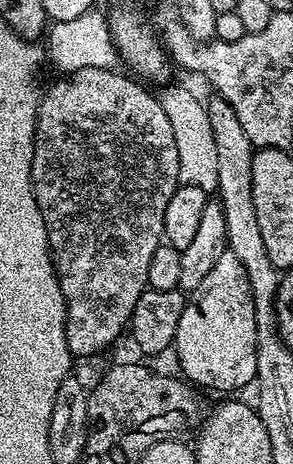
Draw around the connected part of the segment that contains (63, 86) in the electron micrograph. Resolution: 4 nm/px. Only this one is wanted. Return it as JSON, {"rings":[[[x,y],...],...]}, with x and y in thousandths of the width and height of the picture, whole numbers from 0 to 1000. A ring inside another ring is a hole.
{"rings":[[[280,147],[229,164],[195,166],[177,188],[147,196],[130,250],[123,252],[123,308],[109,338],[109,412],[123,425],[130,448],[143,457],[143,474],[157,483],[164,532],[177,545],[177,567],[191,593],[205,597],[205,619],[225,664],[225,741],[263,774],[300,772],[338,754],[375,744],[410,718],[440,709],[457,672],[457,655],[471,655],[471,638],[505,616],[512,560],[526,543],[563,519],[556,468],[567,444],[618,399],[608,379],[608,310],[594,310],[594,276],[580,267],[580,250],[567,250],[567,233],[553,233],[543,209],[502,194],[461,166],[433,157],[410,159],[406,149]]]}

